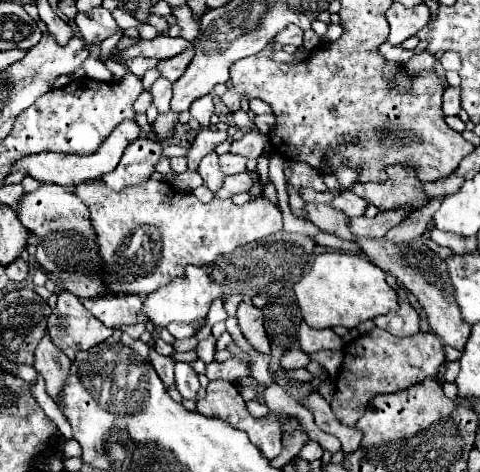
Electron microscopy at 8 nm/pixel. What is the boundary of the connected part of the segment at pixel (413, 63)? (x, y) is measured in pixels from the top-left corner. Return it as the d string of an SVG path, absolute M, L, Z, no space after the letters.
M421 52L421 54L415 54L409 62L405 62L407 66L407 74L409 76L419 76L421 72L427 72L427 70L433 70L435 68L435 56L429 54L429 52Z

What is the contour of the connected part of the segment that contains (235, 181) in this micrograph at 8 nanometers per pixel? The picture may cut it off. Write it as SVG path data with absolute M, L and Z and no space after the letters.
M241 172L241 174L235 174L235 176L227 176L223 188L215 196L217 198L231 198L235 194L249 192L251 186L253 186L253 180L251 180L249 172Z

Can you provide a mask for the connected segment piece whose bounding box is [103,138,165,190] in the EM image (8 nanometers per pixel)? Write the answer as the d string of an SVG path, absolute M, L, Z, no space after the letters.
M137 138L129 142L119 166L103 178L105 184L109 184L113 190L121 190L125 186L149 180L155 172L155 164L165 158L163 148L165 144L153 138Z

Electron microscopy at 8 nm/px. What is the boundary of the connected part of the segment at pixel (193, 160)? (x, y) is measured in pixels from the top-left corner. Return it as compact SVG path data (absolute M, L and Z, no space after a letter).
M203 128L197 138L193 140L189 154L187 154L187 162L189 162L189 170L195 170L201 162L201 158L209 152L213 152L221 142L225 142L225 132L223 130L211 130L211 128Z

